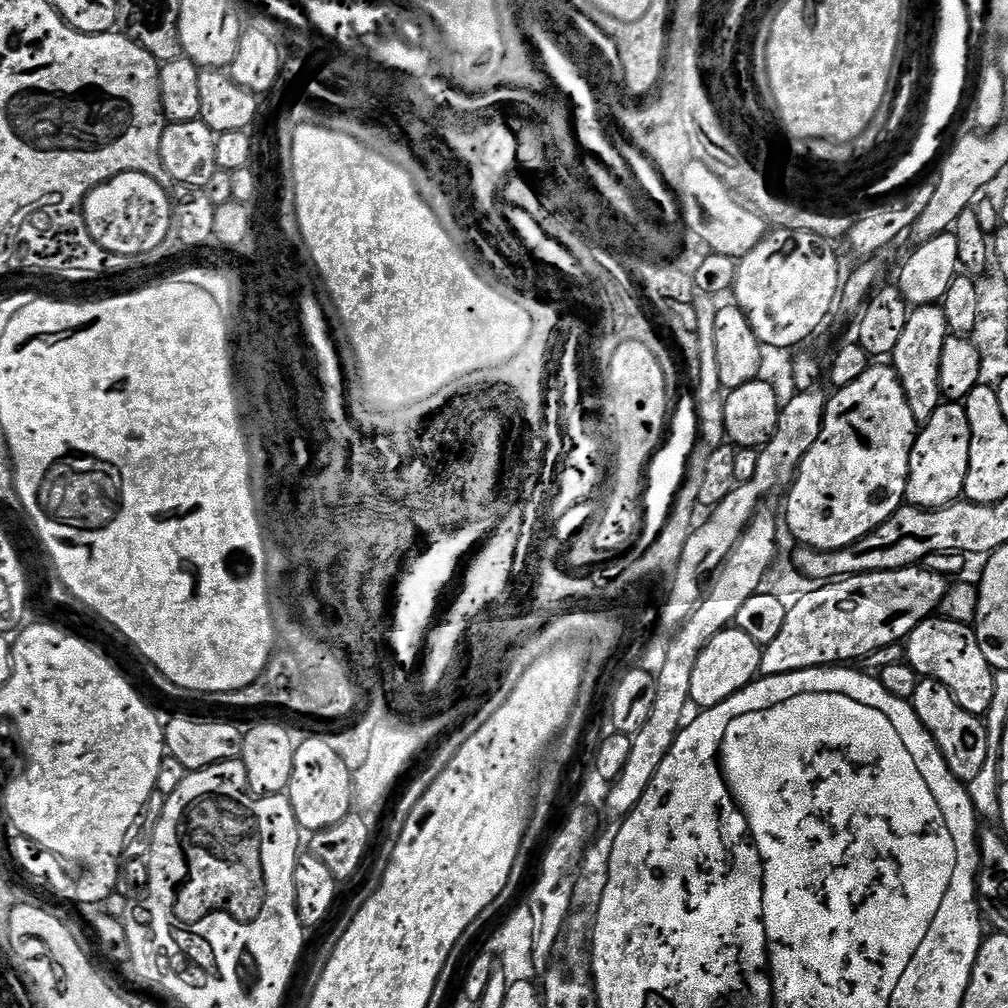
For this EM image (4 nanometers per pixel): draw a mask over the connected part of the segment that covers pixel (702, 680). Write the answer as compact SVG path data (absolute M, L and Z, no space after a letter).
M729 626L714 634L710 642L698 654L698 662L694 662L694 678L690 682L690 701L693 705L697 704L697 709L713 708L726 698L738 694L747 684L760 676L762 666L763 647L754 642L754 638L742 634L735 626Z

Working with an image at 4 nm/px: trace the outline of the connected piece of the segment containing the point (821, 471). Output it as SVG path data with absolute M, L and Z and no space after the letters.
M873 363L866 370L866 374L862 374L862 378L858 378L858 382L850 382L850 386L835 389L828 396L828 404L824 407L822 434L818 436L818 442L814 442L814 446L810 448L806 458L800 463L796 478L786 494L788 495L788 528L792 531L793 538L797 540L795 543L806 548L814 548L818 552L833 552L839 548L850 548L854 542L858 542L863 536L886 523L905 503L908 494L910 454L916 441L917 431L918 423L913 410L911 410L907 394L904 392L903 382L895 369L887 363L885 365Z

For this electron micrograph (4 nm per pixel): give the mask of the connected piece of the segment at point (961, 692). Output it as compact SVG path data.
M943 618L923 620L908 635L906 663L921 678L931 678L942 682L942 686L946 686L954 694L962 710L970 710L970 714L981 718L987 717L990 701L994 698L996 672L990 666L990 662L986 662L986 657L982 654L982 646L978 646L978 638L973 625Z

